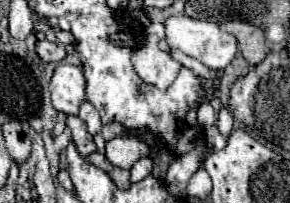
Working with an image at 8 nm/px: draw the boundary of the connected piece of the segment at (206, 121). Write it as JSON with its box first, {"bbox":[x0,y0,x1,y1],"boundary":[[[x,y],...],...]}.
{"bbox":[198,103,216,129],"boundary":[[[210,103],[202,105],[202,107],[198,109],[198,123],[200,123],[204,129],[208,129],[208,127],[212,127],[212,125],[214,125],[214,121],[216,121],[214,107],[212,107]]]}

